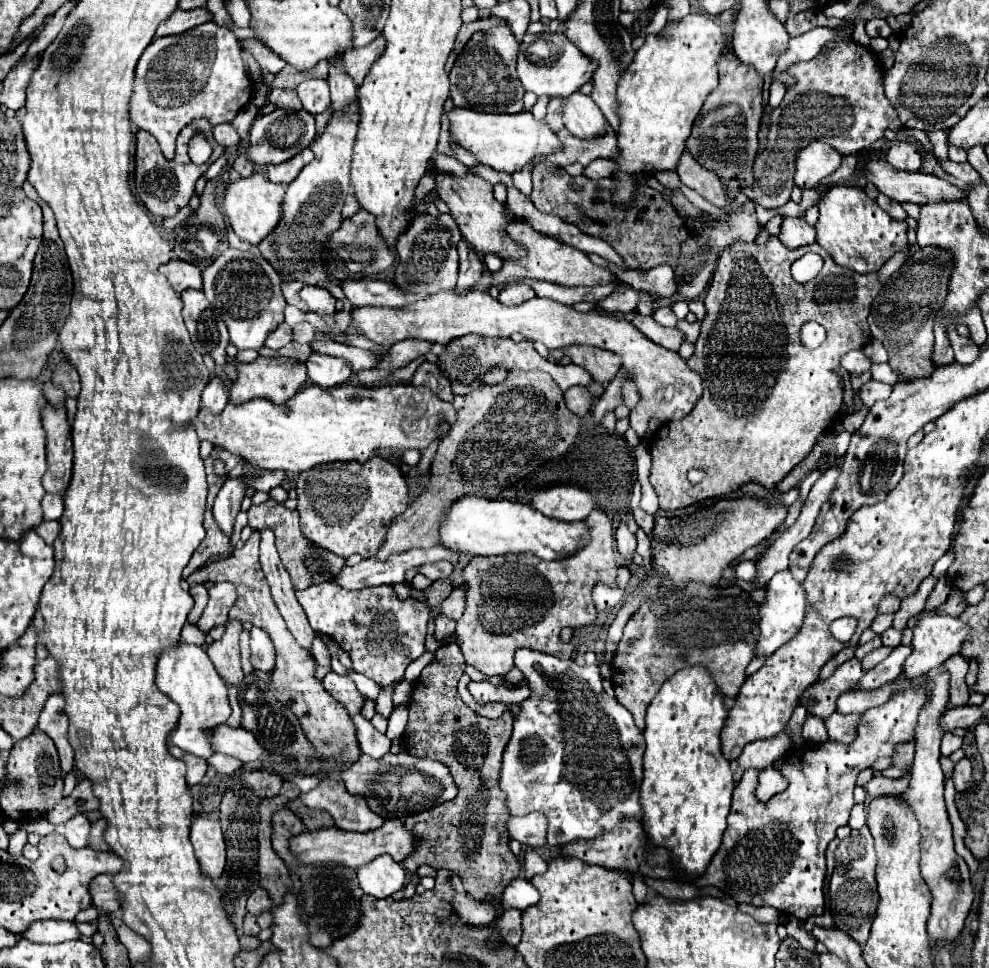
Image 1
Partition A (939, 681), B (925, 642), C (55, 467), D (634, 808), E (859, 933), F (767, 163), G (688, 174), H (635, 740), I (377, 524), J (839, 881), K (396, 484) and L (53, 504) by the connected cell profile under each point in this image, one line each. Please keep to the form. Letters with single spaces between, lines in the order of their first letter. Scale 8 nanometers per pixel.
A
B
C
D H
E J
F
G
I K
L

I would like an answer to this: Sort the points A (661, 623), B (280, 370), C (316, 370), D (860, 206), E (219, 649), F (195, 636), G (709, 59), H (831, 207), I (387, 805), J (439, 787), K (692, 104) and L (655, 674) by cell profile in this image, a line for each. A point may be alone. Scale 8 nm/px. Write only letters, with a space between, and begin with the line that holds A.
A L
B
C
D H
E
F
G K
I J

